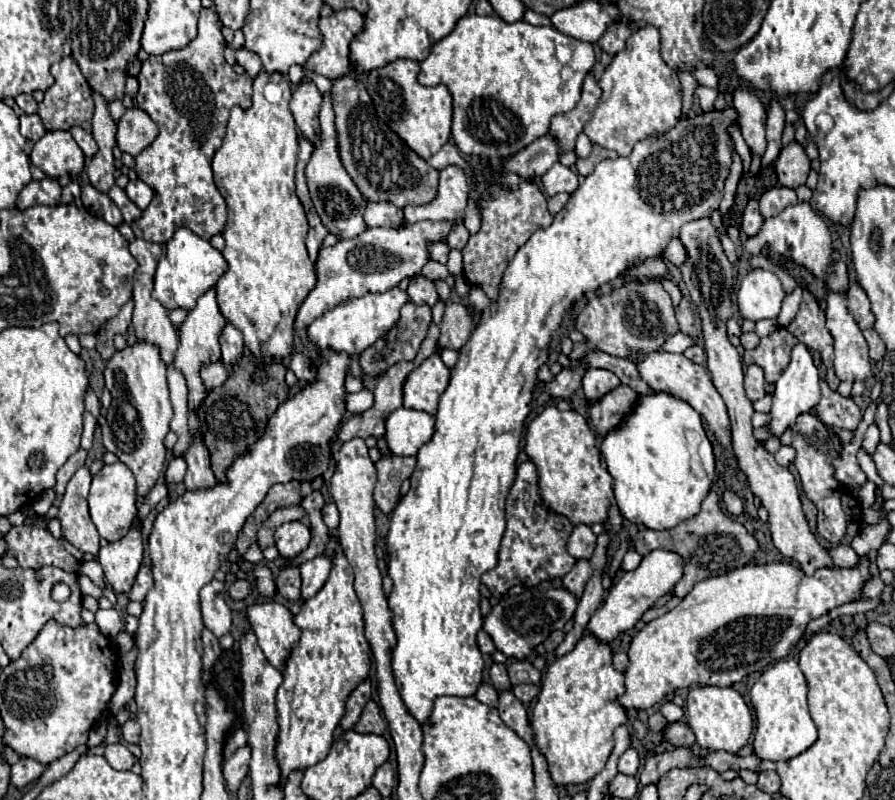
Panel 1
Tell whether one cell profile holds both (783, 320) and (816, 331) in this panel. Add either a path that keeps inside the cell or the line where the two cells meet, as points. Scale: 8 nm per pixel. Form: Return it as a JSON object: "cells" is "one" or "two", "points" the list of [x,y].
{"cells":"two","points":[[787,328],[791,323],[793,323],[794,318],[796,318],[799,309],[801,308],[804,288]]}

